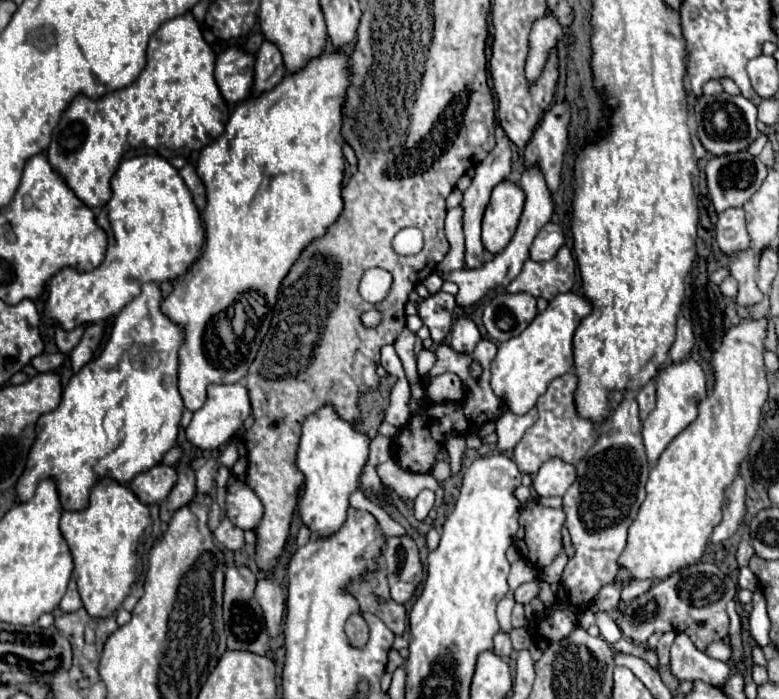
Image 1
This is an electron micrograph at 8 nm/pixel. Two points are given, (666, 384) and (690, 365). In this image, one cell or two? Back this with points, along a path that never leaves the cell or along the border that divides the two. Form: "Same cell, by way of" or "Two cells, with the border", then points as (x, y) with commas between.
Same cell, by way of (680, 379)

